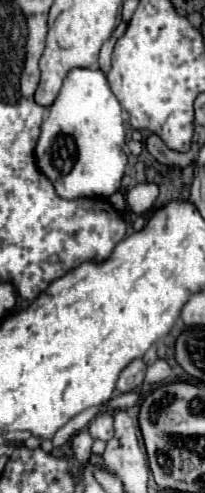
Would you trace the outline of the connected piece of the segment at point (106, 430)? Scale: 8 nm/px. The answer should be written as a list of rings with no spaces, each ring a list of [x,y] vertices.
[[[97,414],[89,426],[87,426],[89,434],[93,438],[99,438],[103,442],[107,442],[109,438],[113,438],[113,416],[111,414]]]

